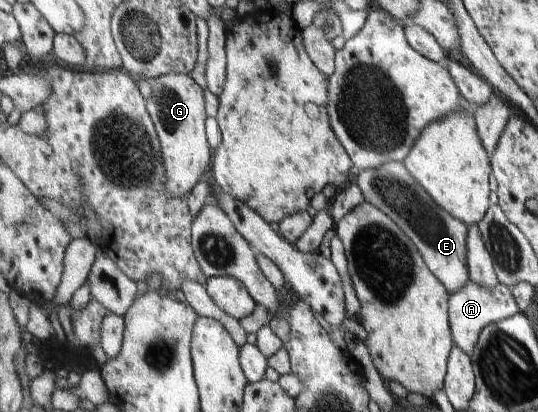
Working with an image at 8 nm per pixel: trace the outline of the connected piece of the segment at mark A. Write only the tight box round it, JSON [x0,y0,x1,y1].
[449,278,520,356]

